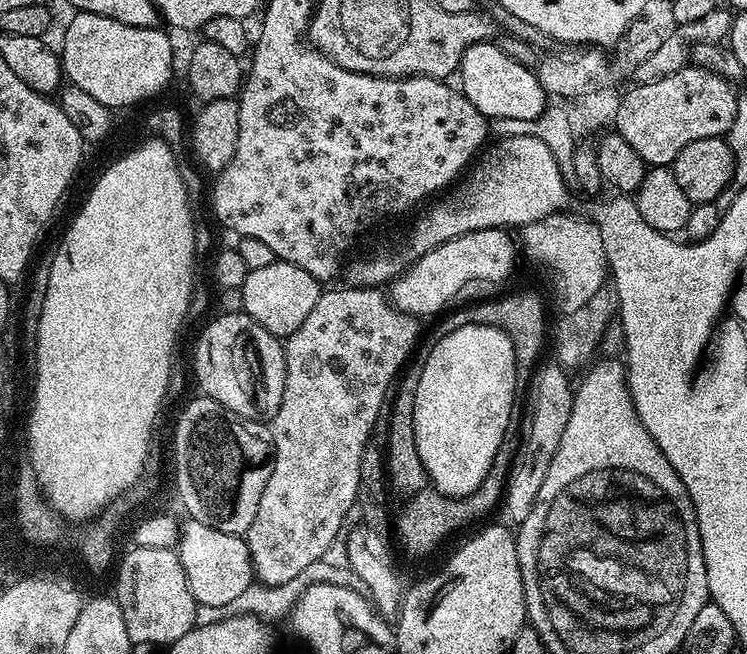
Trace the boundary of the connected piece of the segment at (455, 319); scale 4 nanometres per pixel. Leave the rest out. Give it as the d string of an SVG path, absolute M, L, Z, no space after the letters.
M512 292L509 296L498 297L497 300L484 300L481 304L468 304L465 308L453 307L435 321L436 329L433 330L431 339L441 340L448 332L458 330L467 324L489 324L501 328L514 346L516 391L524 394L528 391L528 382L532 378L532 373L542 360L540 351L544 348L544 306L546 308L545 301L540 301L540 296L536 292Z

